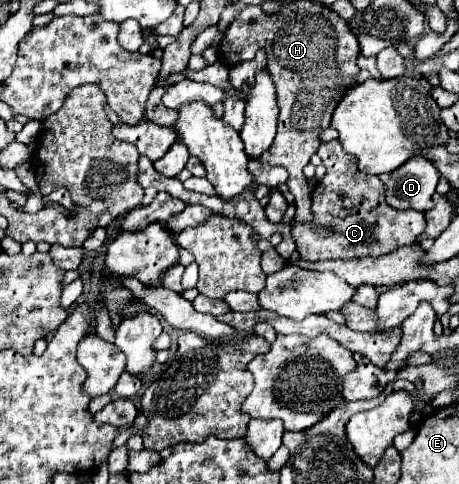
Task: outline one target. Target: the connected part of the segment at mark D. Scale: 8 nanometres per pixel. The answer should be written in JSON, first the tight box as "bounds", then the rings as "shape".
{"bounds":[386,156,440,212],"shape":[[[412,156],[400,168],[390,174],[386,202],[396,210],[420,210],[426,212],[434,206],[432,194],[436,192],[440,172],[428,158]]]}

